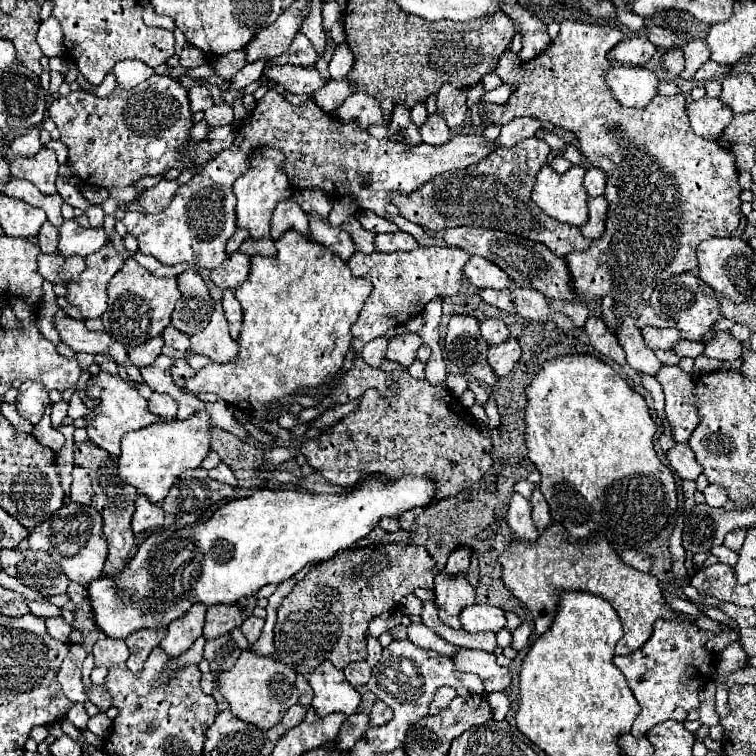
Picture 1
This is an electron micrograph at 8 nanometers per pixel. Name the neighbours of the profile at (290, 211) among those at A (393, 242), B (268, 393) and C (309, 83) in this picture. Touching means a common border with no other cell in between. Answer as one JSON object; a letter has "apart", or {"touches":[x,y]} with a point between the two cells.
{"A":"apart","B":{"touches":[293,230]},"C":"apart"}

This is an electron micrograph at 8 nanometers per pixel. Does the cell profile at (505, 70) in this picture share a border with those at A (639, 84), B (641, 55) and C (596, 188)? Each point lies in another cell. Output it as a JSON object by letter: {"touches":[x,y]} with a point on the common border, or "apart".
{"A":{"touches":[615,98]},"B":{"touches":[611,48]},"C":{"touches":[604,176]}}

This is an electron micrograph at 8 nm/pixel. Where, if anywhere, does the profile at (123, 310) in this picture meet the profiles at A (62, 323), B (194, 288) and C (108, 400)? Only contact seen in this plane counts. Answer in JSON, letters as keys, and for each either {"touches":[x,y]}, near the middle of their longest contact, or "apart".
{"A":{"touches":[115,339]},"B":{"touches":[177,300]},"C":"apart"}

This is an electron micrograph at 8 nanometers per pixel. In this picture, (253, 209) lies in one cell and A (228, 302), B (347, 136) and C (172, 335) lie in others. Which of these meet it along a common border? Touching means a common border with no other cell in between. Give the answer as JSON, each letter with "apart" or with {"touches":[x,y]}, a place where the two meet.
{"A":"apart","B":{"touches":[249,168]},"C":"apart"}

